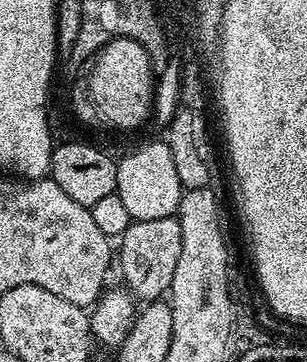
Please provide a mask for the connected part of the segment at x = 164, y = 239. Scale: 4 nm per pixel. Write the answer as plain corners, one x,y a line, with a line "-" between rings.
176,215
132,221
119,238
119,244
121,253
118,256
116,253
115,260
121,263
121,276
129,295
141,302
164,297
175,278
175,265
179,263
181,231

